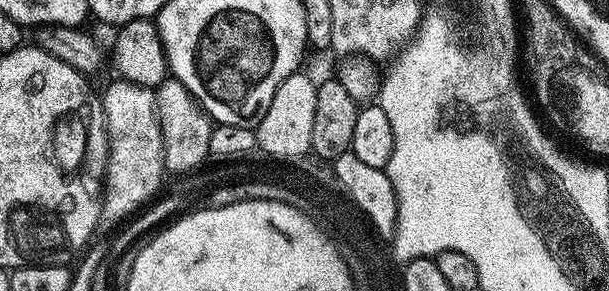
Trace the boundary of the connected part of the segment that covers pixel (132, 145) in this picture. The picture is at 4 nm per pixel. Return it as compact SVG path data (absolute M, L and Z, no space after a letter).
M114 79L106 90L101 90L108 142L101 216L103 222L122 223L133 218L147 202L157 198L162 189L162 176L167 176L168 170L164 159L164 135L154 94L155 90L121 79Z

